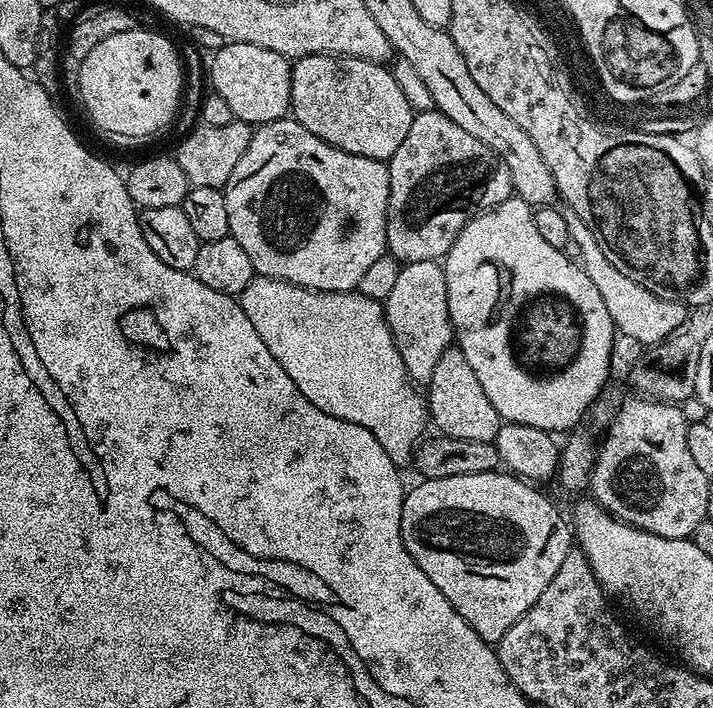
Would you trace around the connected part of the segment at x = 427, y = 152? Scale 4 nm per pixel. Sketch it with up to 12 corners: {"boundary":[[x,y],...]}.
{"boundary":[[435,110],[386,163],[387,255],[443,261],[513,195],[506,162]]}

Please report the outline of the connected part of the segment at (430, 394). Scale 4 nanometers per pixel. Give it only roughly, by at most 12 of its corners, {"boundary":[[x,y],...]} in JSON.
{"boundary":[[459,346],[426,385],[439,435],[495,441],[502,423]]}

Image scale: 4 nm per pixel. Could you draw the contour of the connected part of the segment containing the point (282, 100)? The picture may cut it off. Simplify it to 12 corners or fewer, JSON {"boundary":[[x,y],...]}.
{"boundary":[[250,42],[215,49],[211,91],[259,126],[292,107],[289,57]]}

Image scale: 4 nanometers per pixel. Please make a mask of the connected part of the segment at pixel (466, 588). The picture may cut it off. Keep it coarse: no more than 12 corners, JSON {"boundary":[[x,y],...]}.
{"boundary":[[507,471],[421,479],[402,542],[487,644],[574,532]]}

